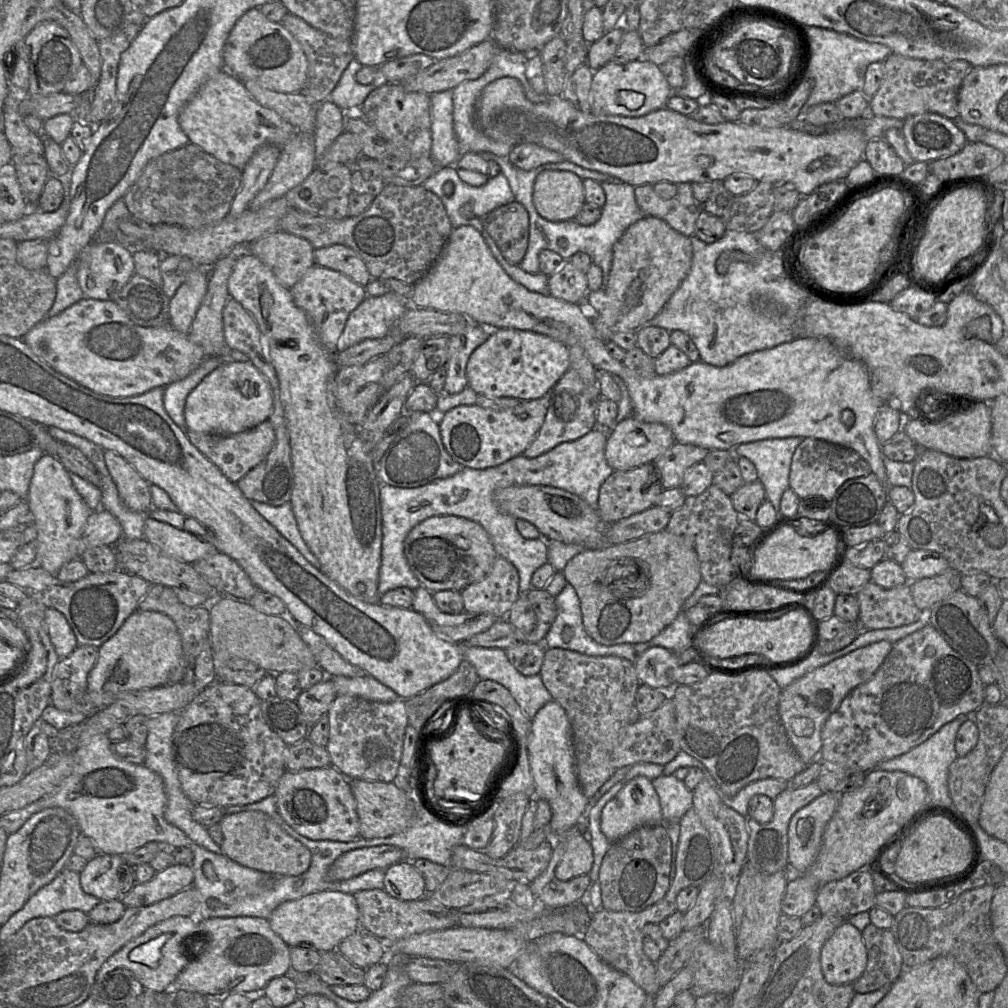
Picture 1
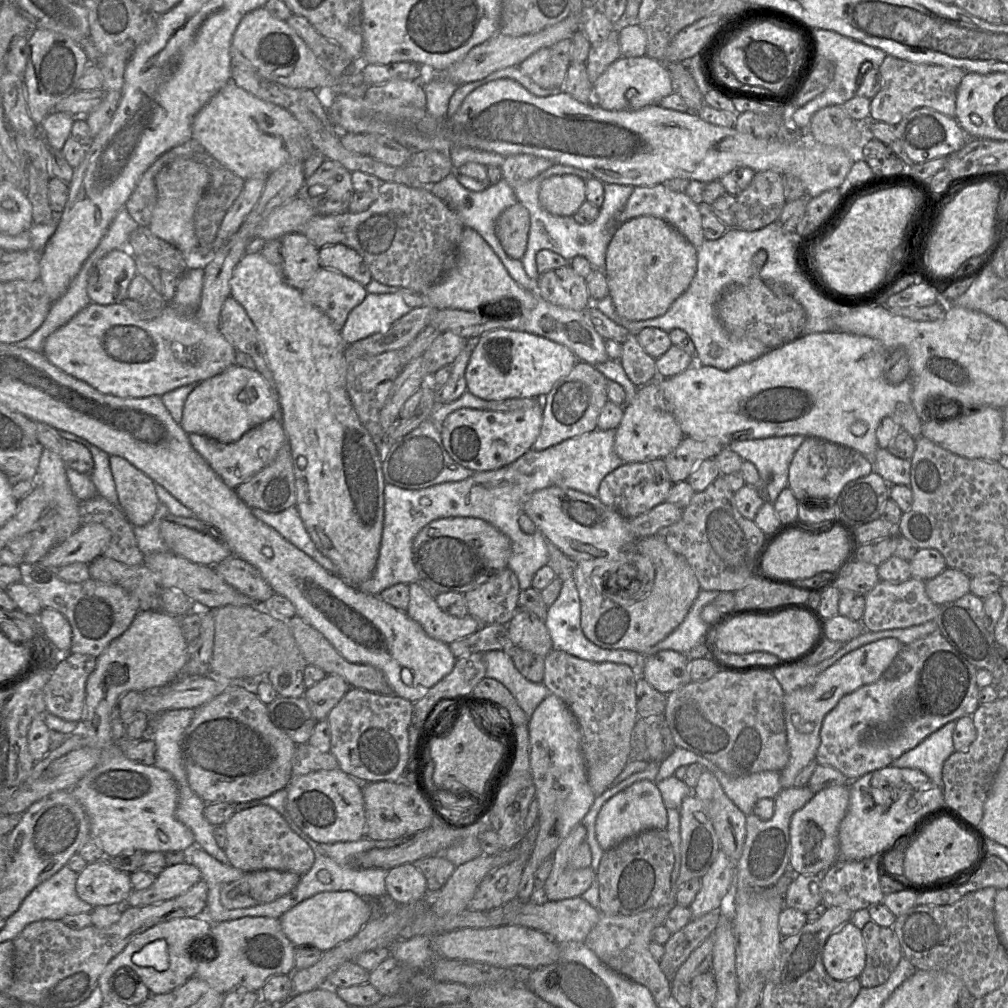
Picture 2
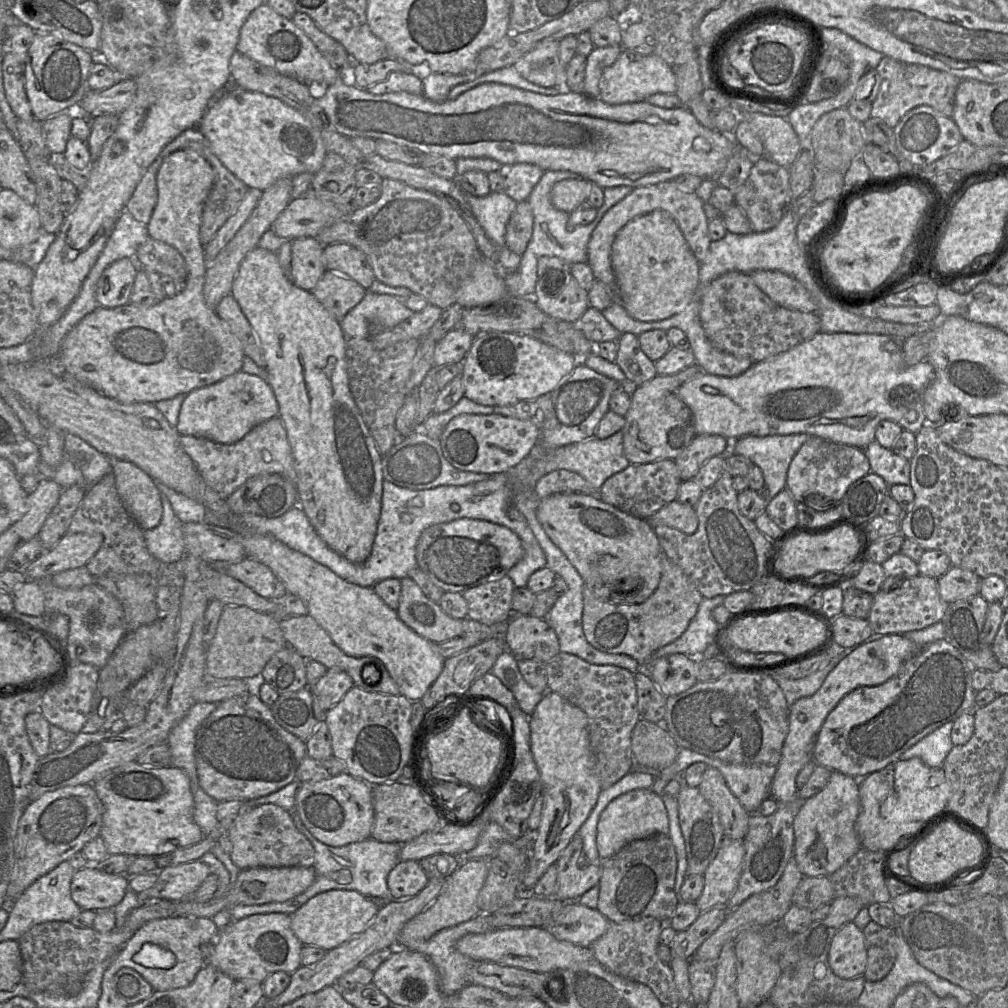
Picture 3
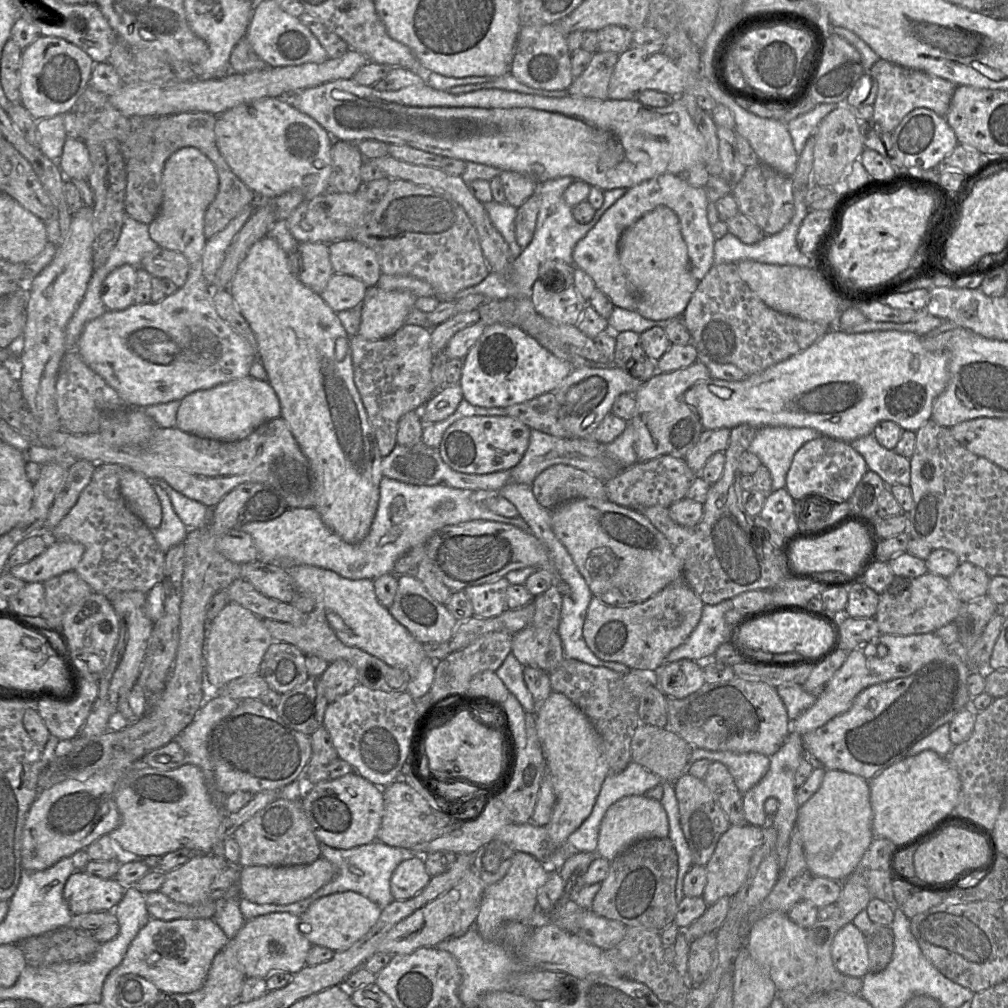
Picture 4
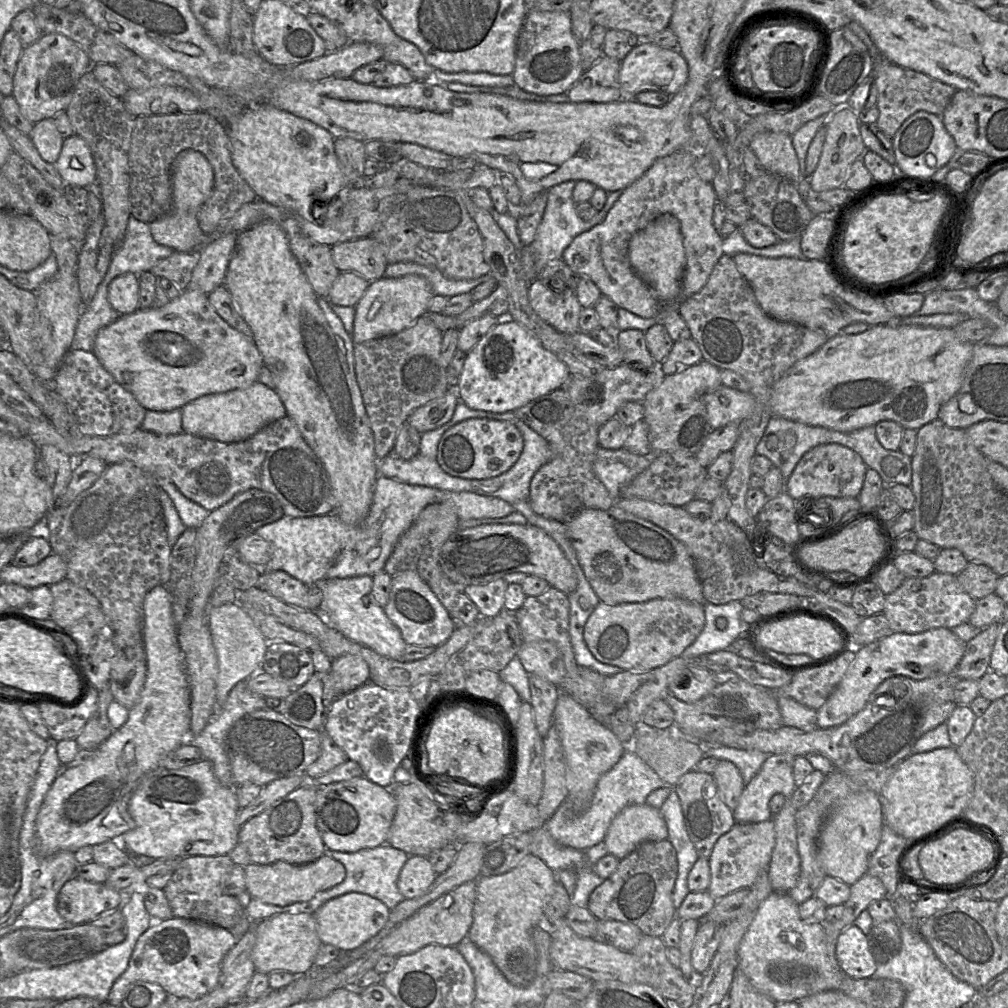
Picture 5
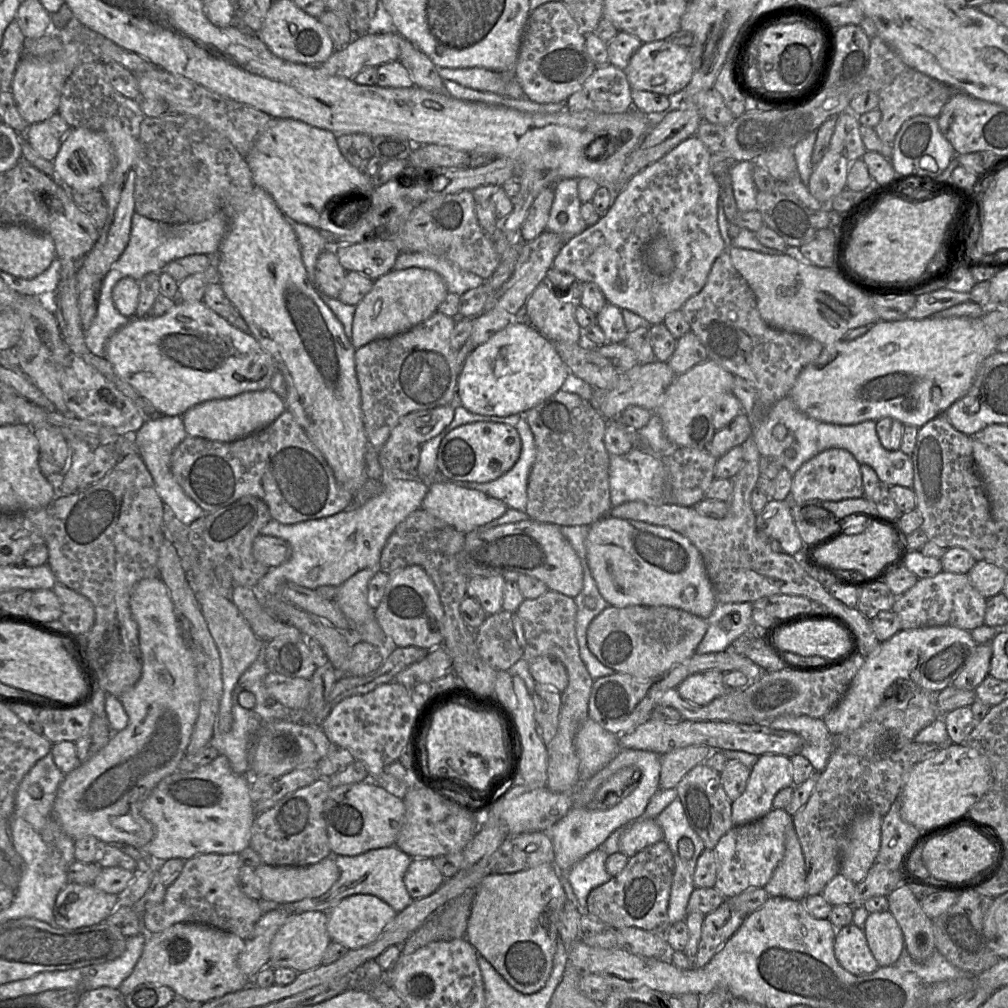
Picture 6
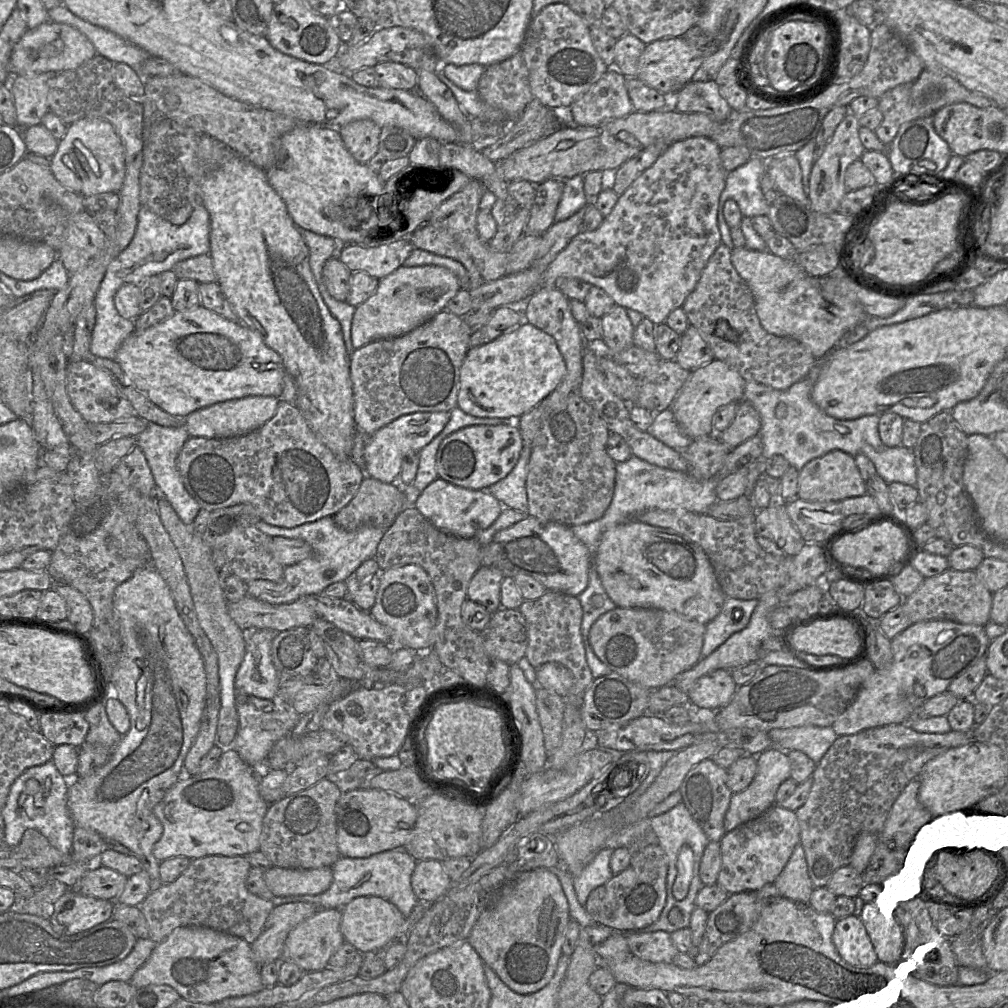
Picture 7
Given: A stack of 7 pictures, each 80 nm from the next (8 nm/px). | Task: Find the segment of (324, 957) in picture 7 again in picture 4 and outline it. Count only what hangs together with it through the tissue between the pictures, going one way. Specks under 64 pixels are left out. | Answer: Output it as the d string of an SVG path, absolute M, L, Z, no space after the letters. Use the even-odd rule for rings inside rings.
M274 912L247 920L226 947L232 949L241 970L247 978L266 978L273 972L295 974L306 964L307 954L312 947L299 930L300 916L288 912Z

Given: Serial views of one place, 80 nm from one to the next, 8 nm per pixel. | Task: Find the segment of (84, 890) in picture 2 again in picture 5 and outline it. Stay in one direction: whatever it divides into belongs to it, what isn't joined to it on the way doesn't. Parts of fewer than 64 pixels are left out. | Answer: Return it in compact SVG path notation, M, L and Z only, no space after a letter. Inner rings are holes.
M74 875L62 886L56 908L70 925L78 925L119 909L130 894L131 890L118 891L105 883L89 882Z

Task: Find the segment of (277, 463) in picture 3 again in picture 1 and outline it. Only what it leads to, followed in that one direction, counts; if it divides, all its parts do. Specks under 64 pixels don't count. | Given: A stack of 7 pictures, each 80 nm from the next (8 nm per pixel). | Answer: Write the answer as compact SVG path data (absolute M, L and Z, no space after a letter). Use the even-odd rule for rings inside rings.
M267 420L235 435L216 435L186 431L189 441L232 483L237 484L250 470L260 464L275 444L275 433Z

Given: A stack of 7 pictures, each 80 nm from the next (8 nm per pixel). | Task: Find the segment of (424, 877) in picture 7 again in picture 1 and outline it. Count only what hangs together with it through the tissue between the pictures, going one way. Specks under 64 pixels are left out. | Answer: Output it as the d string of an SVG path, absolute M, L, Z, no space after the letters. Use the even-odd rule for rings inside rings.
M403 860L385 869L384 890L403 901L415 901L425 896L425 880L412 861Z

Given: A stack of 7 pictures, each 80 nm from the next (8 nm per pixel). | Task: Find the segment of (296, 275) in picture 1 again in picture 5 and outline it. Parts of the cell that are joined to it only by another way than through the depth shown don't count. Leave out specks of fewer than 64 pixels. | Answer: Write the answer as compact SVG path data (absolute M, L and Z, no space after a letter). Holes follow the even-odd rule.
M313 244L306 254L304 264L300 265L313 290L326 298L333 282L340 274L333 261L331 247Z

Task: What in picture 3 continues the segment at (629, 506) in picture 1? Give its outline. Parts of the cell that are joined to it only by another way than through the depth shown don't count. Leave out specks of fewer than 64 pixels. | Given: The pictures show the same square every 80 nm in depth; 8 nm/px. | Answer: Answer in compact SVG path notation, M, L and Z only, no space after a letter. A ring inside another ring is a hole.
M673 459L656 460L651 463L631 464L608 478L597 496L604 502L638 518L647 519L666 504L676 500L682 483Z

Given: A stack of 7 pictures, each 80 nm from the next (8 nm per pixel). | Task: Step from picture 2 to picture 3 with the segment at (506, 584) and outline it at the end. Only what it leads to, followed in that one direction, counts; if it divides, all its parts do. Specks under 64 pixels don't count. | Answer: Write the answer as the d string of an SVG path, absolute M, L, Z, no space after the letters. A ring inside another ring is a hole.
M504 575L464 591L462 594L468 604L467 618L484 624L509 621L515 587L512 579Z

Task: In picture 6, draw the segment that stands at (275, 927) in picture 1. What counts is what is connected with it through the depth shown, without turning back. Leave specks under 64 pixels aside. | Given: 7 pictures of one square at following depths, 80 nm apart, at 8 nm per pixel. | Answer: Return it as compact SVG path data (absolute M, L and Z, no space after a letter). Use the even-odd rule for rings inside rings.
M355 894L341 900L328 912L327 931L332 941L355 950L374 942L397 912L377 896Z

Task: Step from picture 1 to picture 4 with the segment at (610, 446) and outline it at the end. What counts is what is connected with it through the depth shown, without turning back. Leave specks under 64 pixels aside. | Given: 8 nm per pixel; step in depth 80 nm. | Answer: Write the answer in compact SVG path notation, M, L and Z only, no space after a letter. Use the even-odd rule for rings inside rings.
M700 361L671 372L656 372L633 394L636 410L629 422L635 431L635 452L638 462L645 462L662 455L684 458L697 443L705 430L694 407L684 400L685 392L699 381L711 378L709 370Z

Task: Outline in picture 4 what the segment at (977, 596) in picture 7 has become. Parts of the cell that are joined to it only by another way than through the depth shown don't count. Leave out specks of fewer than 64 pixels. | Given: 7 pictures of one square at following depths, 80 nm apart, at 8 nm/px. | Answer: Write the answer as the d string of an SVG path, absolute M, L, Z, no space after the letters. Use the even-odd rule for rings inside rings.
M929 572L917 578L895 576L892 583L879 595L874 618L881 634L934 633L937 629L955 620L962 603L953 593L948 579L945 577Z

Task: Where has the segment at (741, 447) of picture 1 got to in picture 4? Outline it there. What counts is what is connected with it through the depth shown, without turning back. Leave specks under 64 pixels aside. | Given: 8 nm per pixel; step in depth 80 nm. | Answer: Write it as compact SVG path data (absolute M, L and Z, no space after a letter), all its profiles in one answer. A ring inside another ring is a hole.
M764 426L758 429L748 447L748 452L755 454L762 465L767 467L772 477L772 491L785 488L786 475L795 453L806 442L822 436L819 431L808 427Z

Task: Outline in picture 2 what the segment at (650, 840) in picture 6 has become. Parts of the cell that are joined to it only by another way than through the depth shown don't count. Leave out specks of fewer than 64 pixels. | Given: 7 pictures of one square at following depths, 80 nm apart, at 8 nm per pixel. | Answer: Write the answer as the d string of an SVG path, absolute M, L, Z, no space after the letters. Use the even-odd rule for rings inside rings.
M642 780L619 792L603 805L596 819L596 839L602 850L606 852L642 831L664 830L667 822L667 808L656 783Z

